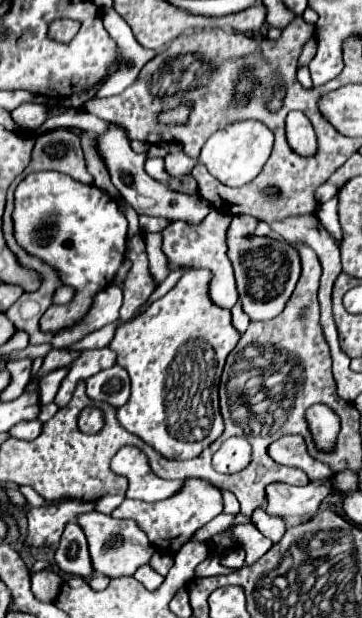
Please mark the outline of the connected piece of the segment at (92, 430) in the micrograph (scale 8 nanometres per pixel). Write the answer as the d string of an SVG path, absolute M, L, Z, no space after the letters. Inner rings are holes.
M87 408L79 414L79 430L85 434L97 434L103 430L105 416L99 408Z

